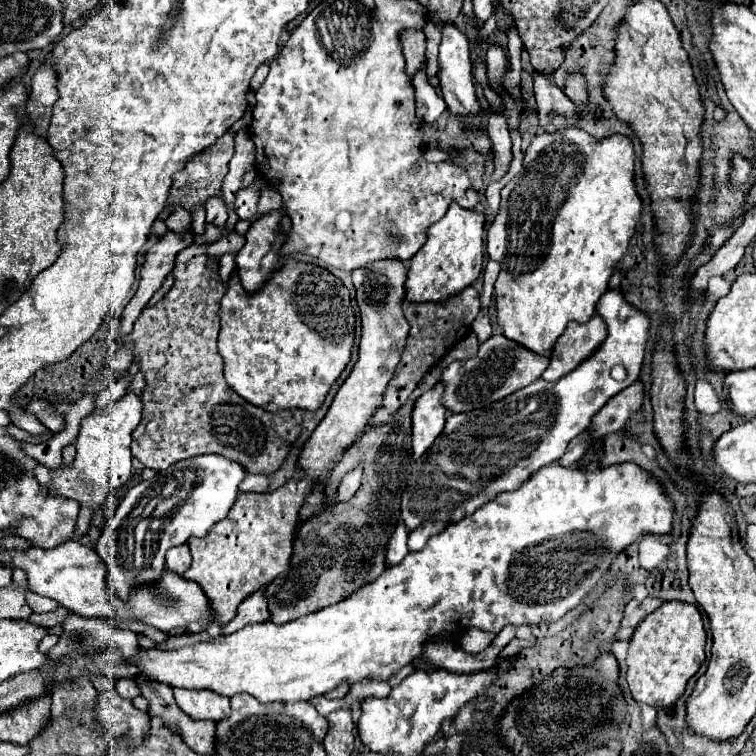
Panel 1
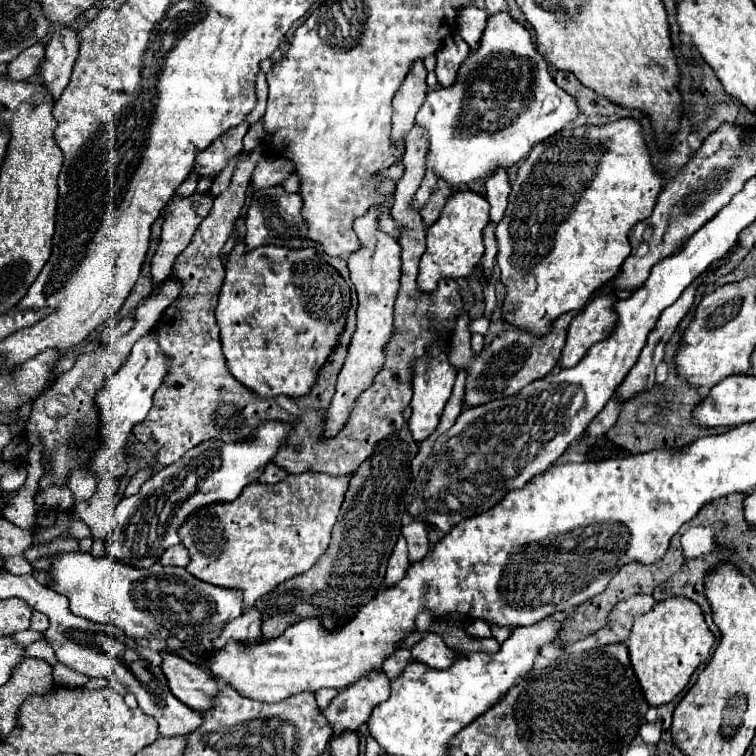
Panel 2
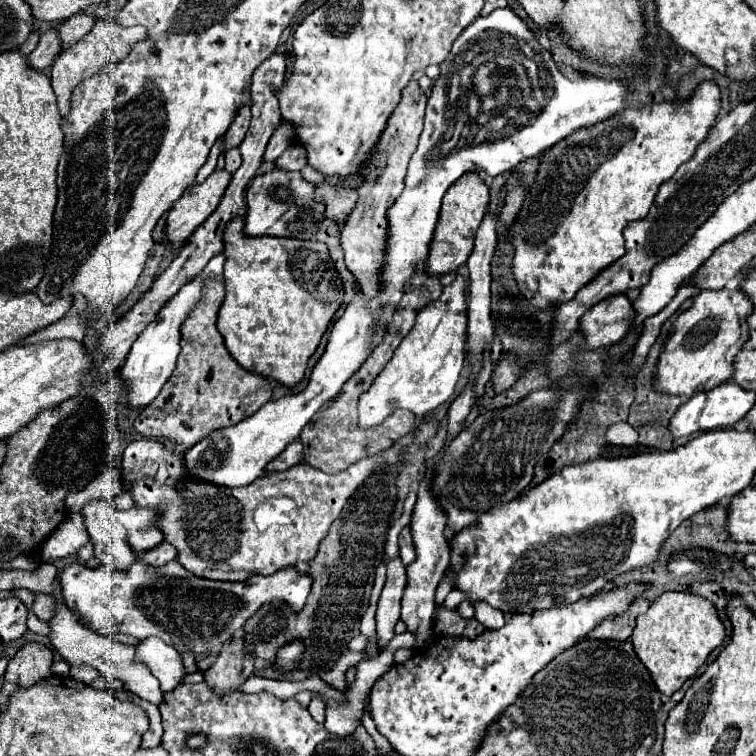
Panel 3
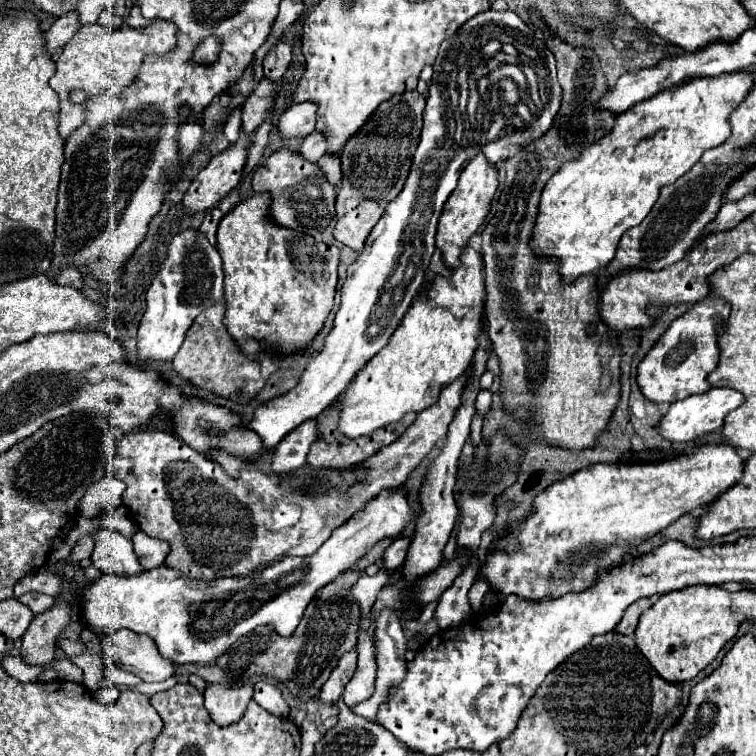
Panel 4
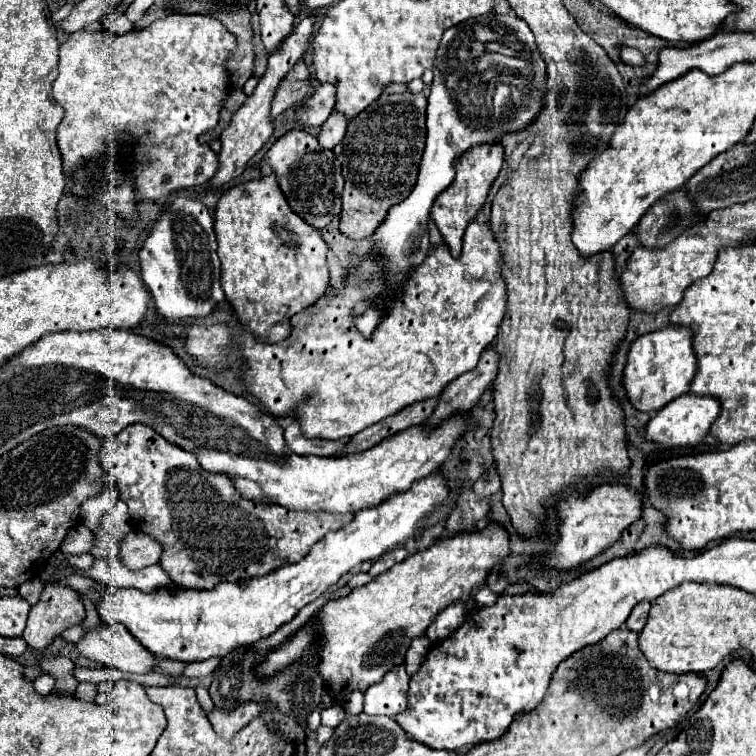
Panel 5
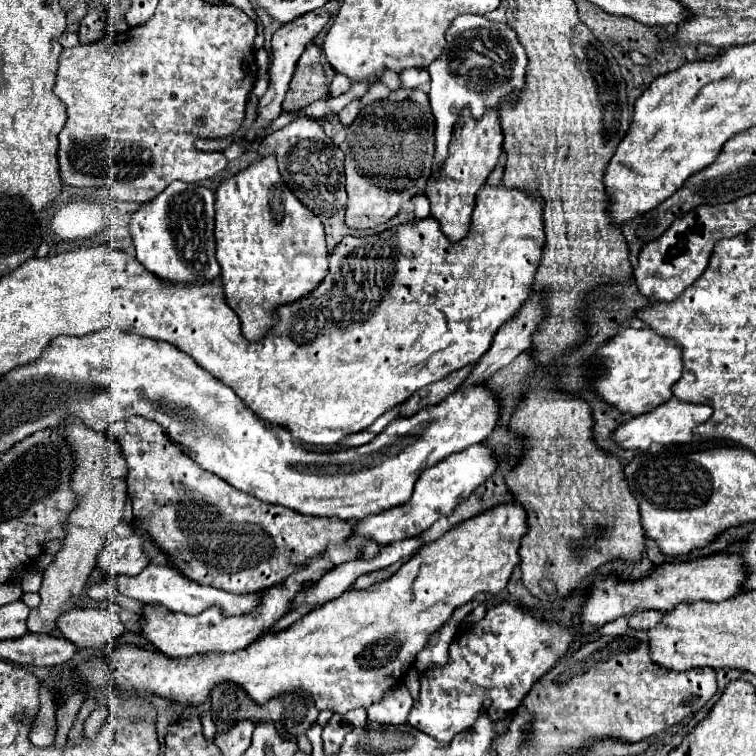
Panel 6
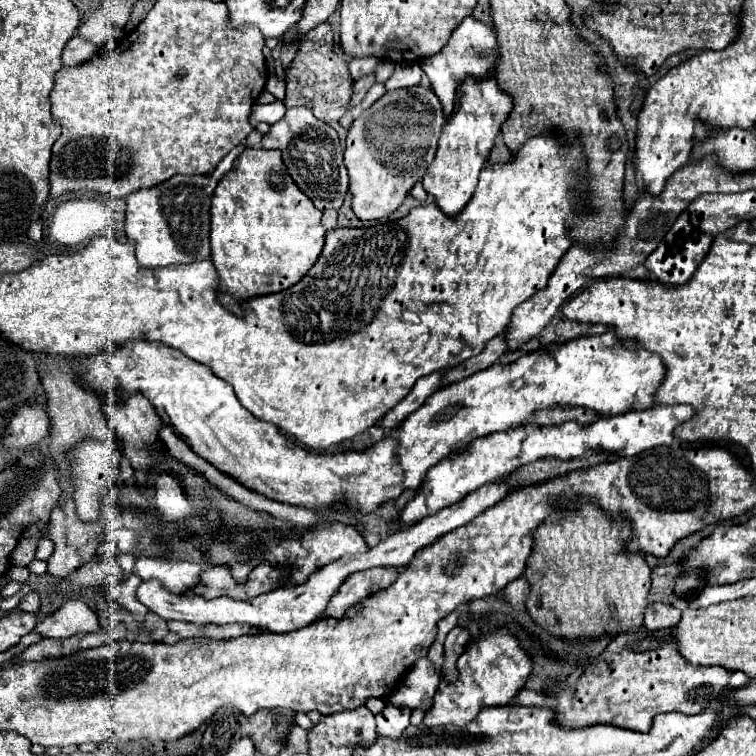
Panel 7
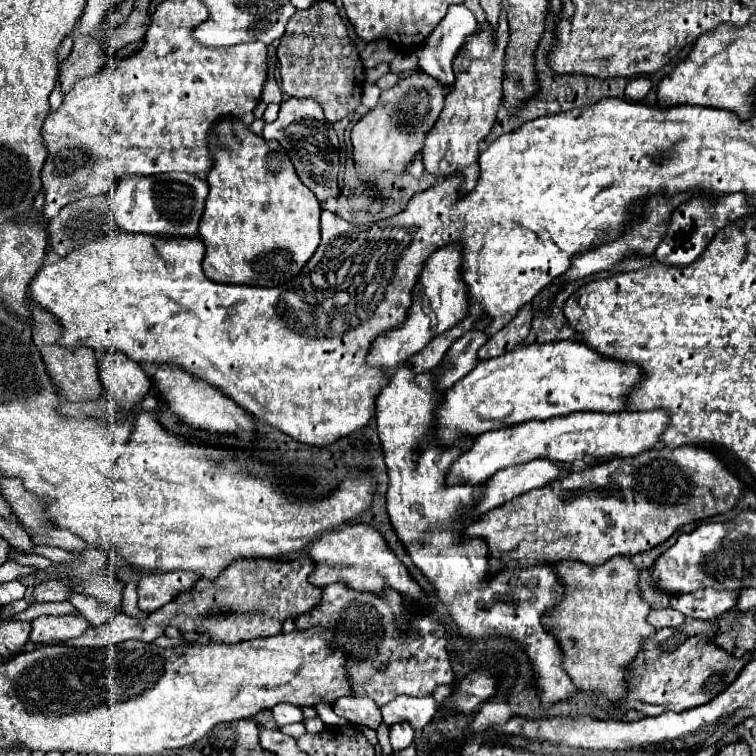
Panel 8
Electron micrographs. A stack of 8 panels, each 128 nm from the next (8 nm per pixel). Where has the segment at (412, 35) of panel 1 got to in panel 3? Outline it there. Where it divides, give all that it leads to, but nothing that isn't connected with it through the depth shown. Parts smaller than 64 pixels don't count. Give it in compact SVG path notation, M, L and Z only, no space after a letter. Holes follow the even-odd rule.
M410 80L402 92L402 100L392 112L386 130L380 136L380 142L370 156L368 164L364 166L362 176L366 182L358 188L358 202L354 212L348 216L348 222L340 230L340 240L344 248L344 262L346 268L354 274L356 286L368 298L378 296L382 290L384 280L380 280L380 268L384 266L384 242L388 238L388 208L396 202L396 196L404 190L404 176L408 168L408 160L416 150L422 124L424 124L424 108L426 108L426 94L418 86L418 80Z

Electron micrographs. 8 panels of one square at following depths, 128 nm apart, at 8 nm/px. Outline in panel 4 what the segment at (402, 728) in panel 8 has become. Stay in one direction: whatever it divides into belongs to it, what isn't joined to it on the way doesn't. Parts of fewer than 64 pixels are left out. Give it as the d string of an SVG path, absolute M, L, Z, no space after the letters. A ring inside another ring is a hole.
M384 608L380 612L380 618L376 618L376 630L374 630L374 638L376 638L376 662L378 662L378 672L376 672L376 692L352 706L352 712L356 712L356 716L364 716L368 720L374 720L376 718L376 712L378 712L378 706L382 702L388 700L388 688L398 684L404 676L406 676L406 660L404 660L404 652L406 652L406 636L402 632L402 622L400 618L396 616L394 610L390 608Z

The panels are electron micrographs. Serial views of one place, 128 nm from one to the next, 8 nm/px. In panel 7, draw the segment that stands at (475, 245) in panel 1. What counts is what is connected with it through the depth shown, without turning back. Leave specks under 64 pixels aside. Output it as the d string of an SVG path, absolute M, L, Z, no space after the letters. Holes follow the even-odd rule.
M488 76L482 82L474 82L468 78L460 86L454 112L442 128L436 158L428 166L428 172L422 182L424 190L430 196L434 196L436 206L446 216L458 216L468 204L468 200L472 198L472 192L478 184L478 174L486 166L488 154L494 148L496 134L500 132L500 126L508 118L510 108L512 108L512 100L508 94L504 94L498 88L494 76Z

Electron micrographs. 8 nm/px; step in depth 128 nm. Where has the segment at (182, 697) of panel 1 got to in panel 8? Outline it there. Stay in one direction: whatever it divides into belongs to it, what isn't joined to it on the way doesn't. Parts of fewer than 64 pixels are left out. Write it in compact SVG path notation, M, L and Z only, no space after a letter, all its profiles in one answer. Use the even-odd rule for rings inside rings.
M82 614L40 616L32 620L30 640L36 644L56 644L80 636L88 626L90 624Z

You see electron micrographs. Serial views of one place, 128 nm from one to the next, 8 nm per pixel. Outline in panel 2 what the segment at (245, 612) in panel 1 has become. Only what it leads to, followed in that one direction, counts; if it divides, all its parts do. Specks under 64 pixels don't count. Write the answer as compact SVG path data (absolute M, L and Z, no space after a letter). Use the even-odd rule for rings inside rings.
M250 608L246 614L238 616L230 624L226 624L224 630L220 632L220 636L212 640L212 648L216 648L216 650L222 648L226 644L226 640L230 640L230 638L242 640L242 642L260 640L260 610Z

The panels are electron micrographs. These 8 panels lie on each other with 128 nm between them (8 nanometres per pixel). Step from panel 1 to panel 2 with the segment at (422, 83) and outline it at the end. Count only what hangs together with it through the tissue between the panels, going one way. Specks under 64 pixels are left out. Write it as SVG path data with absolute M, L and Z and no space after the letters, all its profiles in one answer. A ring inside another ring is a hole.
M506 12L490 16L480 50L476 54L470 54L470 58L464 62L464 66L460 68L458 82L452 88L430 90L422 108L416 114L416 124L422 126L428 134L430 152L426 158L426 178L422 180L422 186L414 196L414 206L420 210L426 204L428 196L436 186L438 176L448 182L448 186L460 186L476 178L486 178L498 166L508 168L522 160L534 144L570 126L576 116L576 100L556 86L550 76L550 68L544 58L536 52L528 30L514 22L512 16ZM478 70L494 70L496 74L504 74L516 84L518 90L526 90L528 104L524 104L518 112L508 112L512 116L510 120L498 120L498 128L494 134L492 126L484 126L484 122L480 122L478 118L468 118L464 112L468 108L466 98L470 96L470 86L478 80Z

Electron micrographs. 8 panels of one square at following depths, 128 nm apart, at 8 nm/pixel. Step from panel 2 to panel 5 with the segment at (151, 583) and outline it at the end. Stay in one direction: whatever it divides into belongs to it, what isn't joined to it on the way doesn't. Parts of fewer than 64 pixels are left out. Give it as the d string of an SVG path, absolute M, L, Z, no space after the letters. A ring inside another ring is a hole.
M434 472L412 484L408 492L396 492L378 506L360 510L340 532L328 532L324 540L316 542L314 550L304 556L304 560L284 564L276 568L276 572L268 572L268 576L224 582L212 590L184 590L172 594L108 588L96 610L104 622L124 624L132 636L156 656L178 662L202 662L212 656L222 658L236 644L254 644L274 634L282 624L288 624L300 608L322 596L354 566L380 558L406 538L420 536L420 522L434 512L446 496L446 480Z

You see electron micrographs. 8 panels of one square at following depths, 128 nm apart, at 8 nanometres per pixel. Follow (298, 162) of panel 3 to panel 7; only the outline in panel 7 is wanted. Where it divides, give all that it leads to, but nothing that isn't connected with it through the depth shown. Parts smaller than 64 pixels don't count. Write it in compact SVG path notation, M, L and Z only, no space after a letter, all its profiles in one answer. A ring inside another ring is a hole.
M370 74L370 76L364 76L362 80L358 80L358 82L354 82L354 86L352 86L352 100L350 100L350 108L354 108L354 106L358 106L360 102L362 102L362 98L364 98L364 94L368 92L368 88L374 84L374 76Z

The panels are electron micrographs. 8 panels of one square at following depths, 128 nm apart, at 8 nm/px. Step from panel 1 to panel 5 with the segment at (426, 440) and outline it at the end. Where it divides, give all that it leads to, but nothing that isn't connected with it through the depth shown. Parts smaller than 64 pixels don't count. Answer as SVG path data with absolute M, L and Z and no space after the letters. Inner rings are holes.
M472 222L466 228L460 258L454 260L446 244L430 250L428 260L424 260L424 264L412 272L404 284L402 296L390 300L388 316L384 316L372 340L366 340L352 324L352 310L356 314L364 312L368 304L376 302L378 292L384 292L384 274L380 272L382 264L376 262L376 258L370 254L366 254L362 260L358 260L356 266L350 268L340 292L330 290L318 300L314 308L306 310L304 314L296 314L292 318L290 336L278 344L264 344L250 336L242 336L238 320L232 316L232 312L222 308L216 308L210 316L196 320L196 324L208 326L220 322L230 326L234 346L240 350L240 354L244 354L248 364L242 380L270 414L286 416L290 410L294 410L302 424L304 436L340 440L344 436L354 436L420 400L438 398L452 380L476 368L480 352L494 340L500 320L506 312L506 292L504 280L500 276L500 262L502 256L498 254L498 244L492 238L490 226Z

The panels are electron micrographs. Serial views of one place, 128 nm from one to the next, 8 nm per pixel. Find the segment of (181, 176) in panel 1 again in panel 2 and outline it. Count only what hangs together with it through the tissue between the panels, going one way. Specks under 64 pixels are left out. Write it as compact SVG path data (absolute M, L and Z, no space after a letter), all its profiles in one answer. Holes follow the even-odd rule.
M246 122L238 124L236 128L230 128L204 152L200 152L200 156L196 156L196 168L192 168L192 172L198 174L198 178L216 178L228 166L228 160L242 152L242 138L246 132Z

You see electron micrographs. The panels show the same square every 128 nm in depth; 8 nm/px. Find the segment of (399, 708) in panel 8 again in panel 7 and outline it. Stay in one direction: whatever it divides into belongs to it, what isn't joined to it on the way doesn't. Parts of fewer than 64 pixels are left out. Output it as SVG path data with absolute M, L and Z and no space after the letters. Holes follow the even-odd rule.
M420 658L416 660L416 664L412 664L410 672L392 692L392 696L388 696L388 702L396 706L408 706L412 710L428 710L432 706L432 696L438 688L440 676L442 672L436 672L436 668L428 664L428 658Z

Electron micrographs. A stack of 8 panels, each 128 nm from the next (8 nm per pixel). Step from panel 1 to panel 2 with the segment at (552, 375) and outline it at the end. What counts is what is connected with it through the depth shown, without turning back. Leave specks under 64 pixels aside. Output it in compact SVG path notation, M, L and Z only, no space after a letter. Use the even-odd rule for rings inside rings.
M600 294L580 314L574 316L568 328L566 346L558 360L558 366L562 370L576 366L592 344L602 342L612 334L616 326L616 314L612 312L614 302L616 302L614 294L610 296Z

